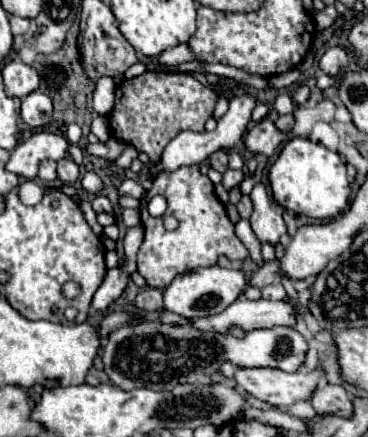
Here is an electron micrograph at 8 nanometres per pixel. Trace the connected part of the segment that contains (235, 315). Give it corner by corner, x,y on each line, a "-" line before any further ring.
245,297
237,299
237,303
231,303
221,315
201,317
193,319
191,325
199,331
213,331
227,335
231,327
241,327
243,331
253,329
271,329
277,325
295,325
295,309
289,303
289,299
283,301
249,301

